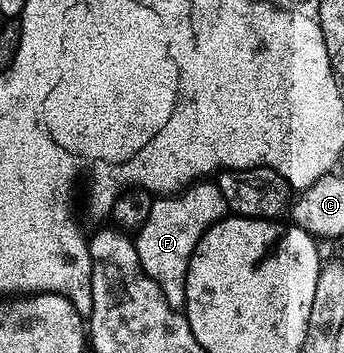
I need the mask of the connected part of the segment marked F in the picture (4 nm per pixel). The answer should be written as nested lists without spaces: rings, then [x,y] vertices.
[[[198,181],[175,195],[154,198],[151,214],[147,216],[147,221],[143,221],[143,225],[136,228],[135,242],[141,267],[147,273],[147,277],[151,277],[151,281],[155,281],[155,285],[159,285],[167,305],[178,309],[184,308],[185,274],[187,265],[191,261],[191,253],[195,253],[195,245],[199,245],[203,233],[207,233],[207,229],[211,229],[211,225],[226,218],[226,215],[227,208],[223,201],[223,193],[219,193],[216,182],[213,181]]]

